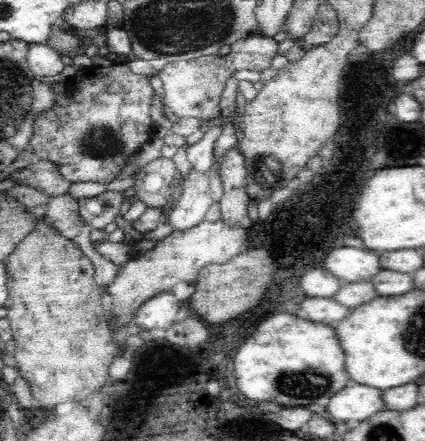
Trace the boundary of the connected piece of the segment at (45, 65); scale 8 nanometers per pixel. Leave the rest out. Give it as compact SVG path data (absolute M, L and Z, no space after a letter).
M29 43L27 52L27 64L30 66L33 75L39 77L50 77L55 79L64 70L62 55L58 54L47 44Z

